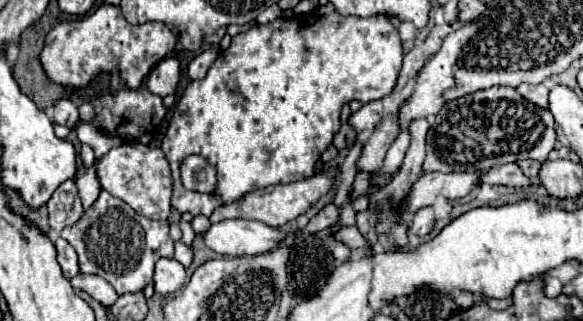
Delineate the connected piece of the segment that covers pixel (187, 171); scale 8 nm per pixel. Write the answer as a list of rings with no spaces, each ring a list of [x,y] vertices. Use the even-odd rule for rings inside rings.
[[[191,154],[181,162],[181,180],[187,190],[215,194],[217,170],[199,154]]]

